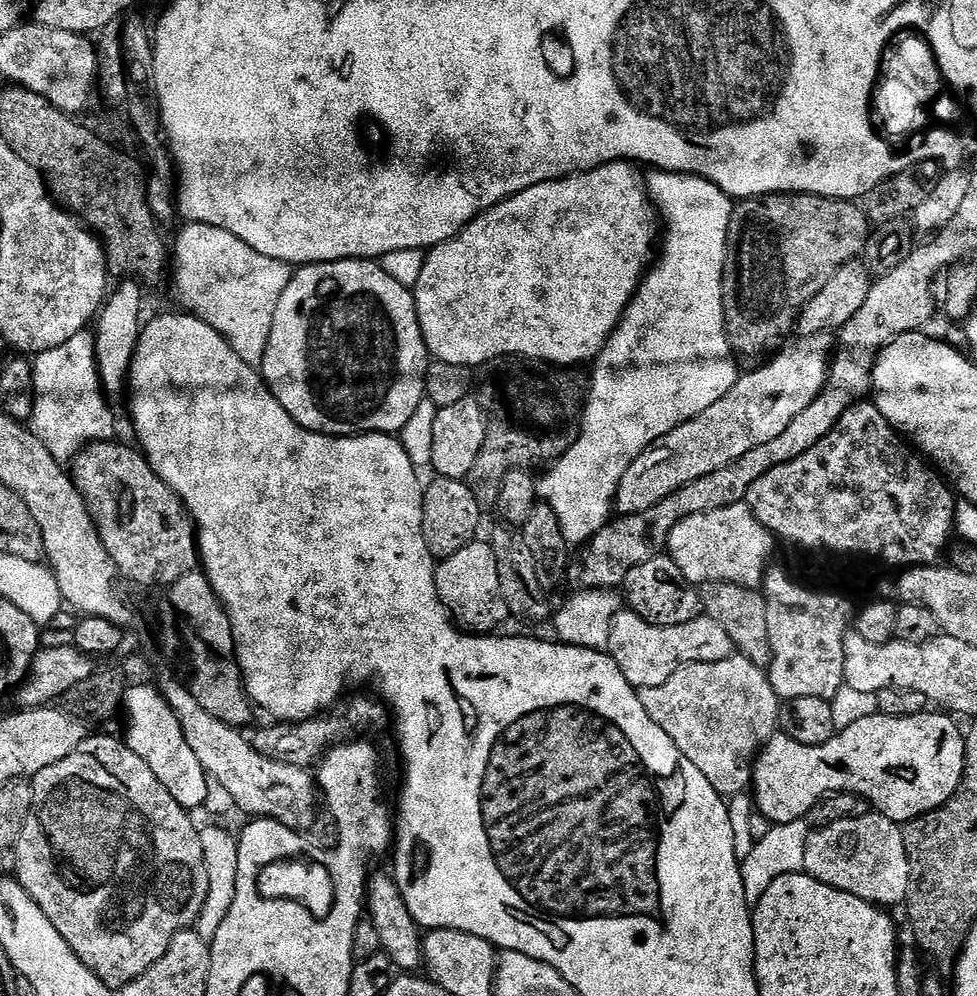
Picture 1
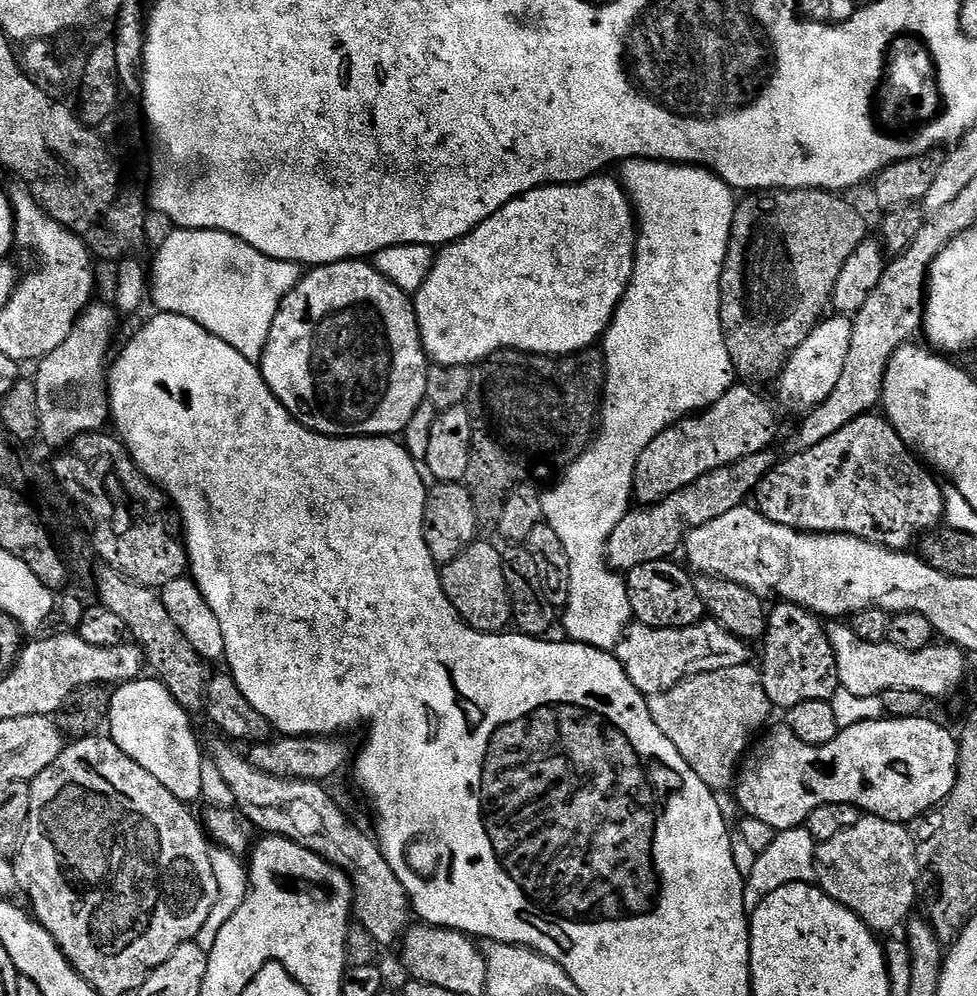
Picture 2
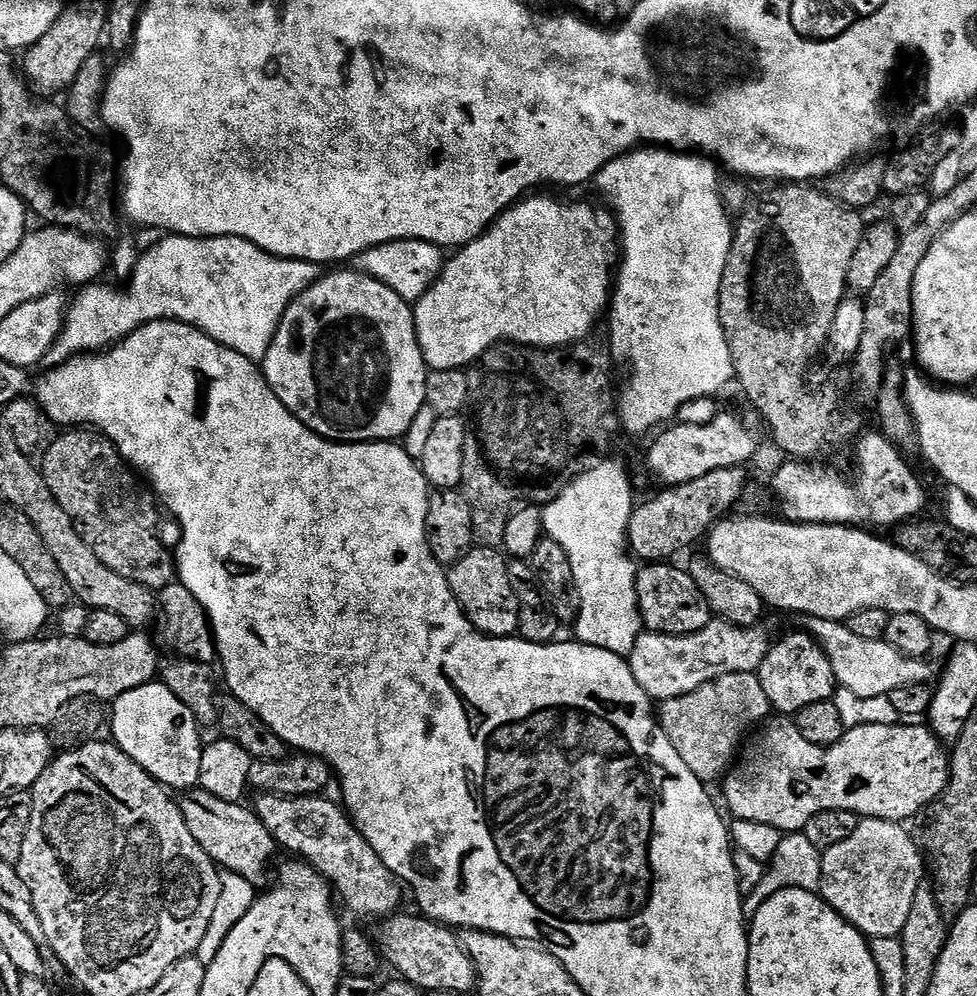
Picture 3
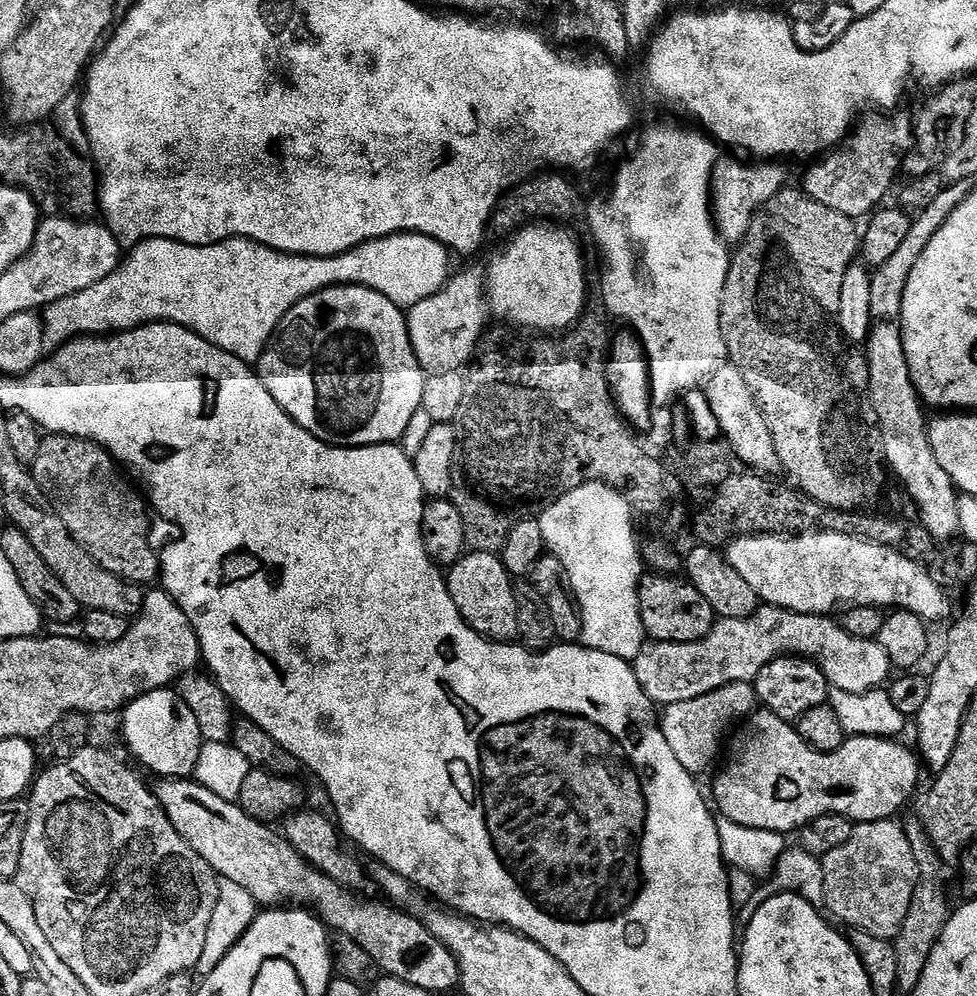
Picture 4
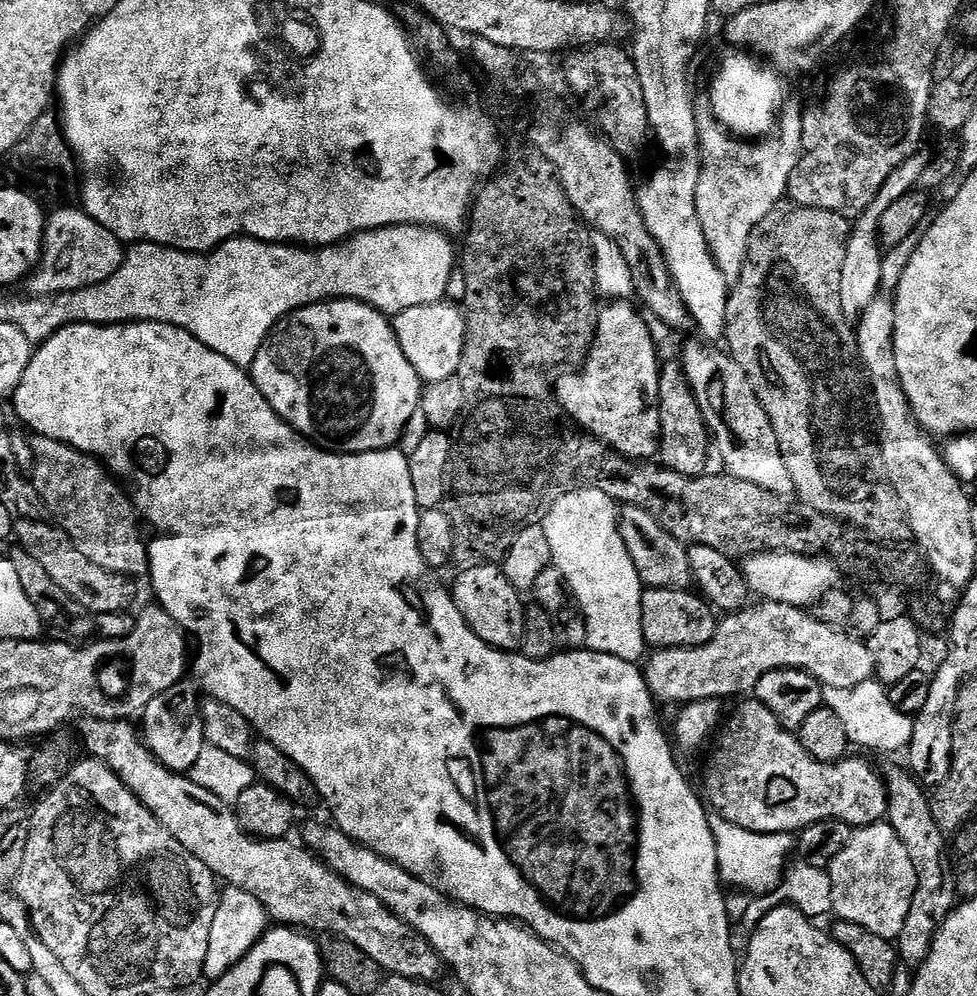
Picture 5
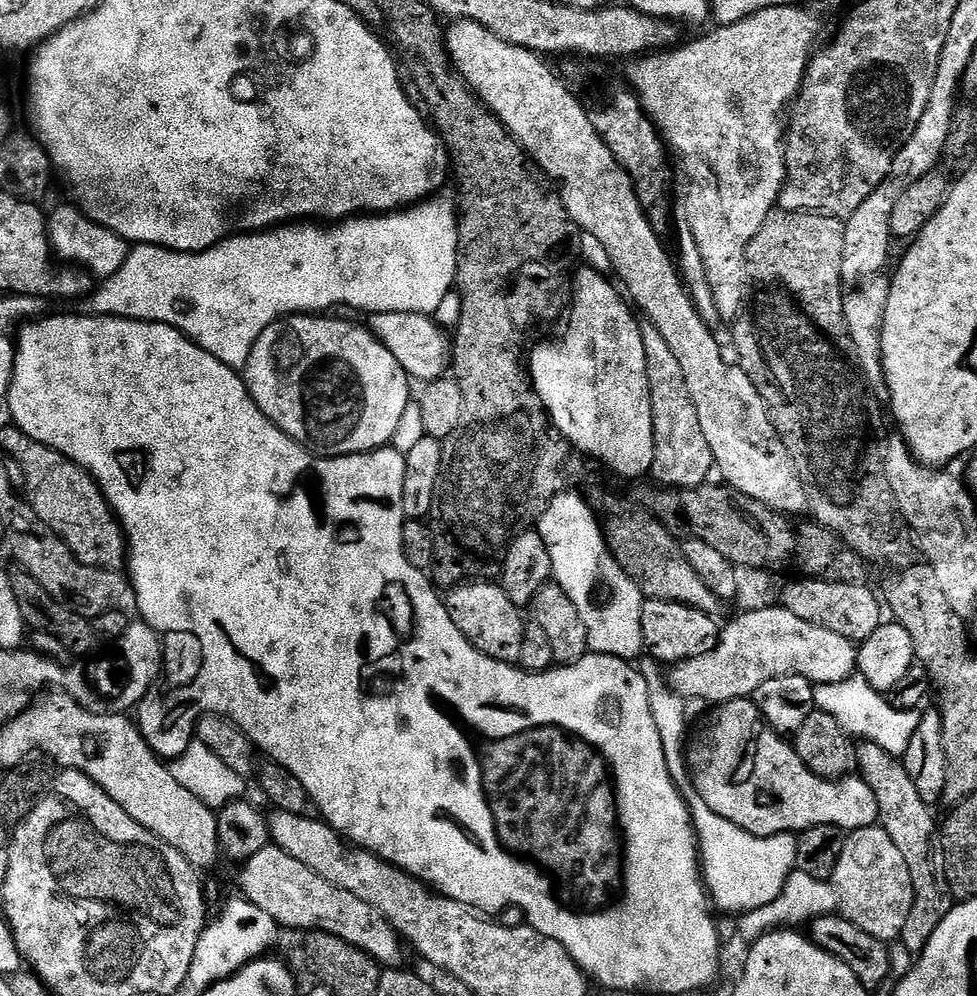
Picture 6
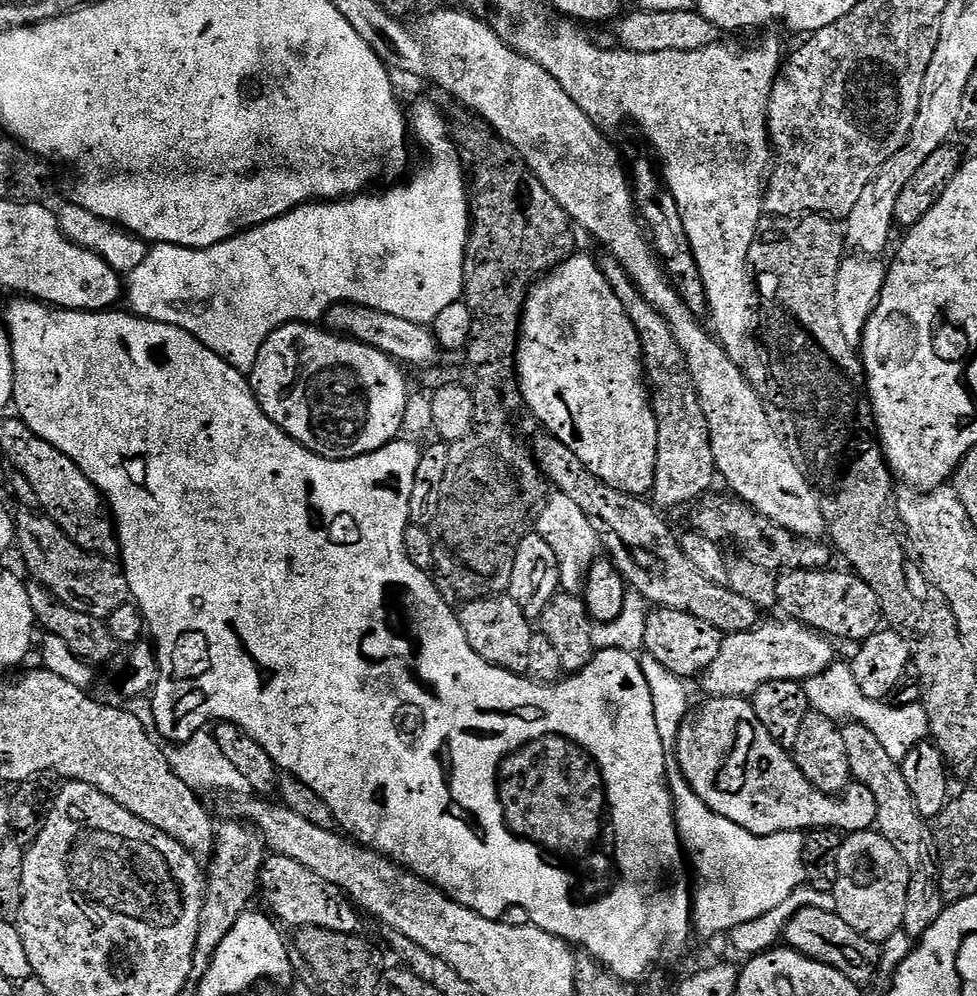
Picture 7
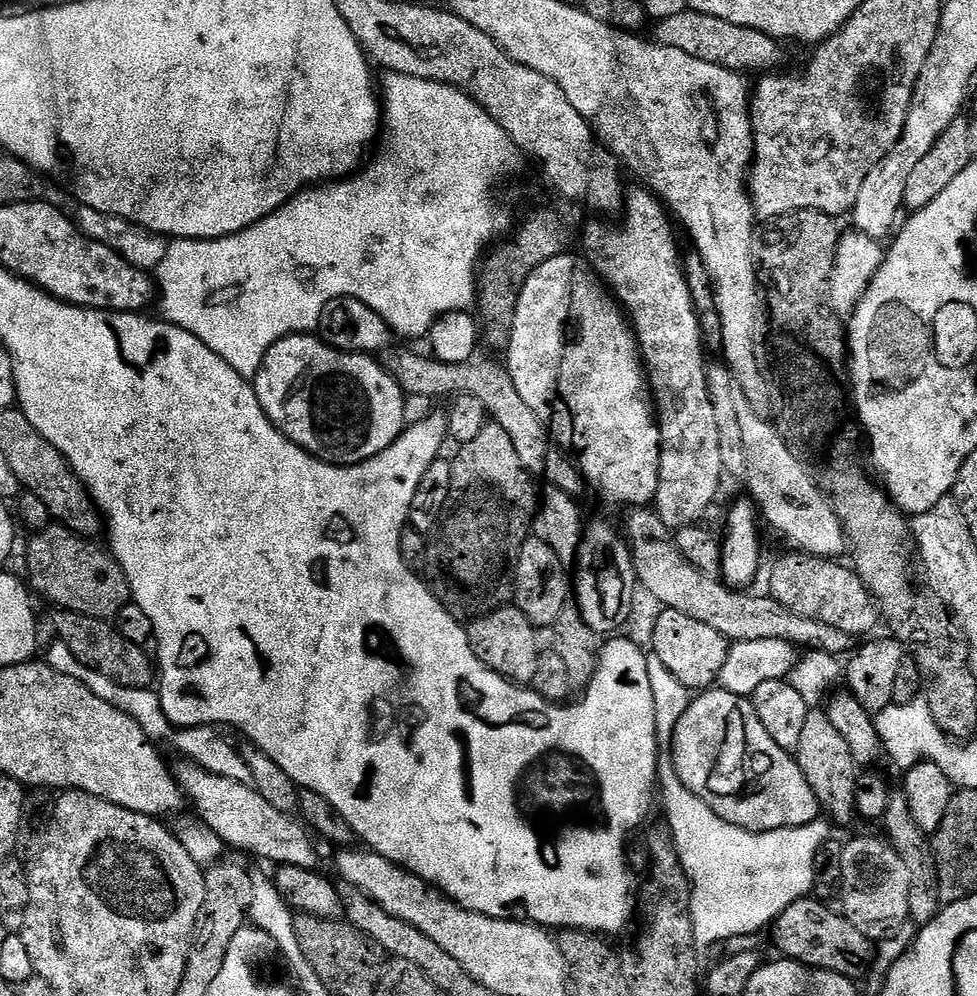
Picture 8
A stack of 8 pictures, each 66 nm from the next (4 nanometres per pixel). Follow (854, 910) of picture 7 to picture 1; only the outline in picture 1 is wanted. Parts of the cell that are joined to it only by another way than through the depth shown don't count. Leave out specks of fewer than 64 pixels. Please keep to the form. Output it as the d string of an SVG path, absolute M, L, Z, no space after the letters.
M872 810L862 818L844 818L842 822L809 831L805 846L803 871L818 882L826 882L834 890L846 890L846 894L854 894L854 898L862 898L884 910L907 901L913 878L904 830L879 812Z

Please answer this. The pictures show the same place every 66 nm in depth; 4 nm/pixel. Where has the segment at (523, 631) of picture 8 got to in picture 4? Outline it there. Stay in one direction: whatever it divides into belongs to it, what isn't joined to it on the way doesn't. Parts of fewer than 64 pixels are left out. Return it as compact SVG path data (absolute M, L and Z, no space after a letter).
M469 551L447 569L448 593L462 618L479 636L493 642L512 642L520 635L519 606L514 577L495 552Z

